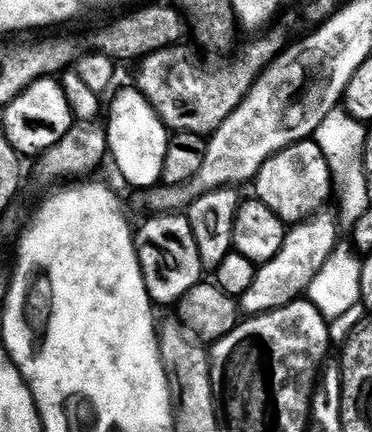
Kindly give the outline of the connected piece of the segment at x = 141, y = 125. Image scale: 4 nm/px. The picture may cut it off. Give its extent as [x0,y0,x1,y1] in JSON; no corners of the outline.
[106,87,170,190]

